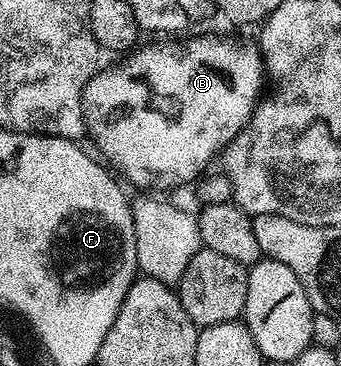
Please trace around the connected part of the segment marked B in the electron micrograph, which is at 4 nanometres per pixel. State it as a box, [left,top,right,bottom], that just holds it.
[83,34,265,192]

